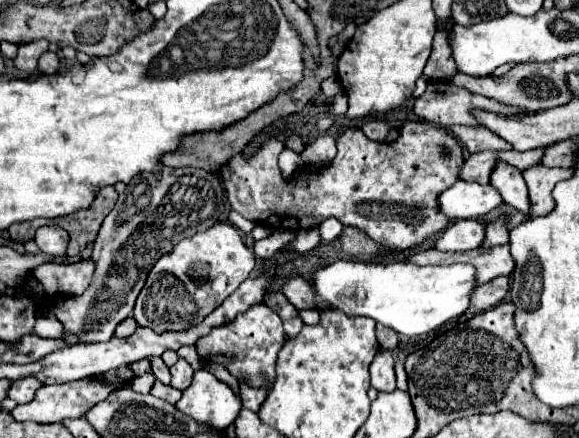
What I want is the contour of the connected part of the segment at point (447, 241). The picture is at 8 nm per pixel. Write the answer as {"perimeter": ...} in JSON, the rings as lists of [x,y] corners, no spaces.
{"perimeter":[[[475,219],[455,221],[449,229],[441,233],[439,239],[433,241],[433,249],[445,251],[445,253],[477,249],[483,241],[483,235],[485,235],[485,225],[481,221],[475,221]]]}

